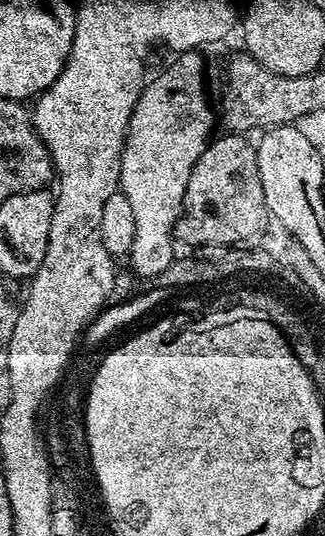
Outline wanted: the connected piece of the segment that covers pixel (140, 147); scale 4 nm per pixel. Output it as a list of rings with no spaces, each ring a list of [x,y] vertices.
[[[197,51],[184,52],[177,57],[174,68],[162,72],[154,81],[143,87],[140,98],[132,110],[132,118],[128,122],[126,141],[120,162],[120,182],[118,187],[128,198],[132,206],[132,222],[134,223],[134,241],[128,253],[130,268],[138,276],[150,280],[170,268],[174,260],[174,224],[183,215],[183,204],[189,186],[189,174],[193,164],[204,153],[212,140],[214,124],[216,128],[216,112],[210,109],[206,101],[206,92],[202,89],[202,60]]]

